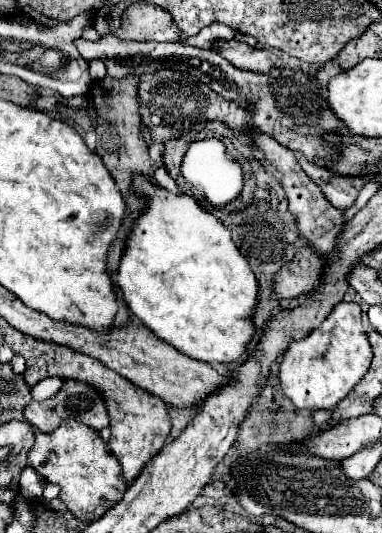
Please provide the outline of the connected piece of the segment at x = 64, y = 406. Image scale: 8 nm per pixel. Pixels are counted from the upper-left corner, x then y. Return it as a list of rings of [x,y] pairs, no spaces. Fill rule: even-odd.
[[[65,381],[59,393],[47,399],[45,405],[53,409],[61,417],[61,421],[75,419],[95,431],[109,427],[109,415],[105,411],[103,397],[91,385],[83,385],[79,381]]]

